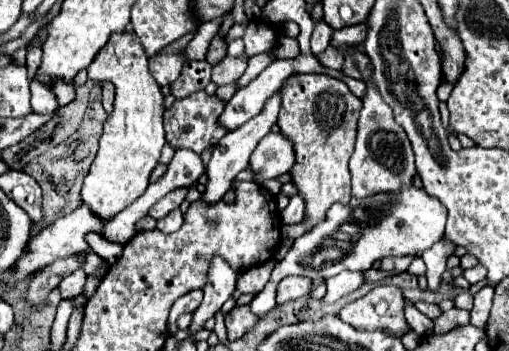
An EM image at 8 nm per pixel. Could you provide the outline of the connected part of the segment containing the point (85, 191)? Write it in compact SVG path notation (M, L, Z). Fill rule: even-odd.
M122 32L110 36L108 44L88 66L88 78L110 80L116 86L114 110L104 122L104 134L100 138L100 150L90 166L82 186L82 202L102 220L114 218L136 198L140 198L148 184L150 174L160 162L160 150L166 144L162 126L162 100L160 86L148 72L148 56L134 34Z

